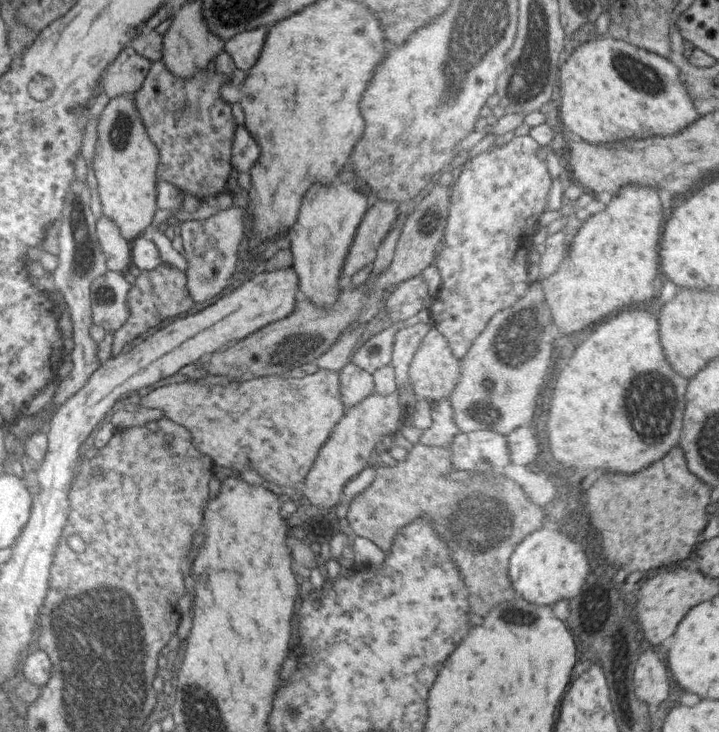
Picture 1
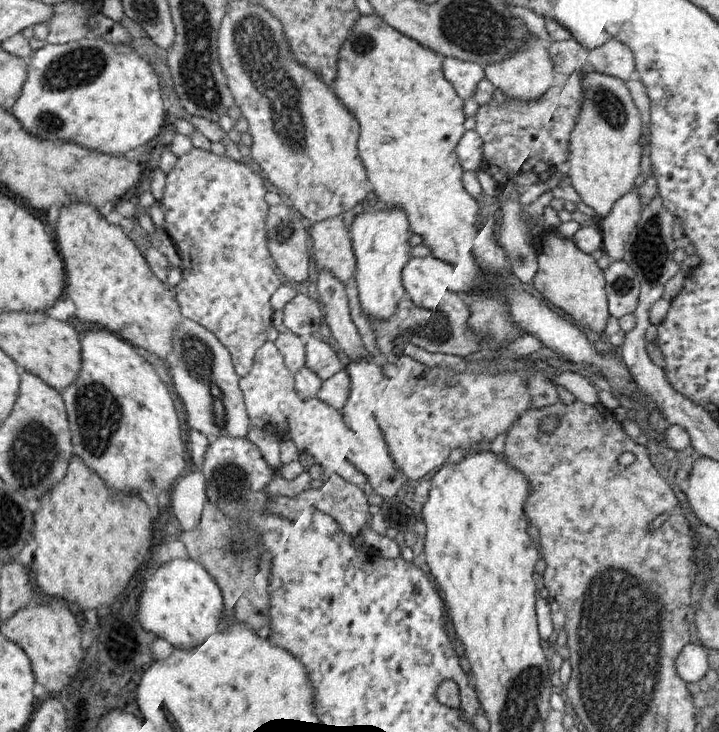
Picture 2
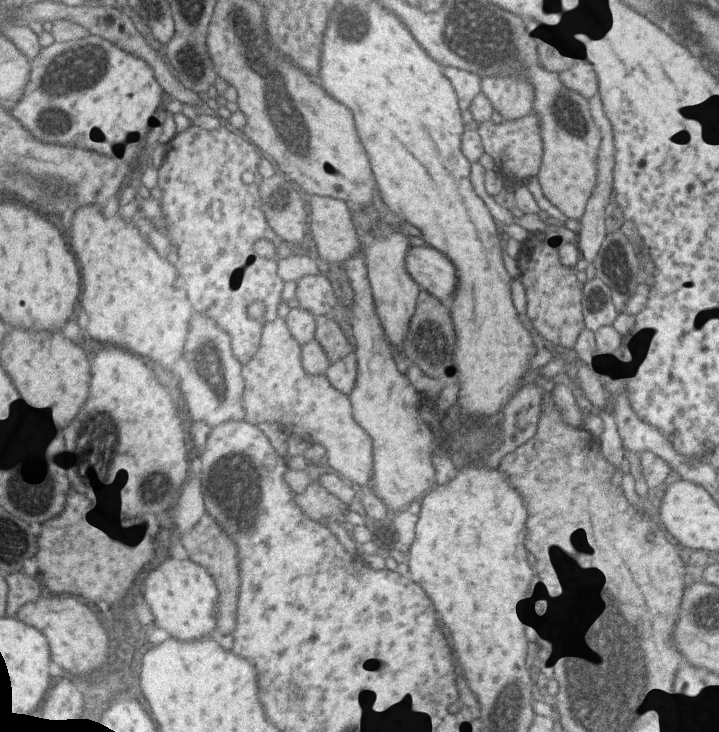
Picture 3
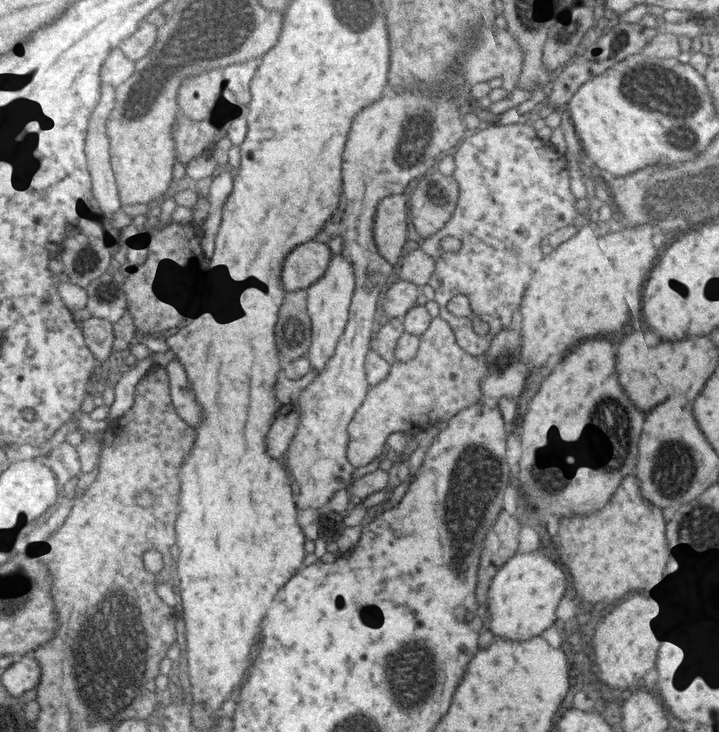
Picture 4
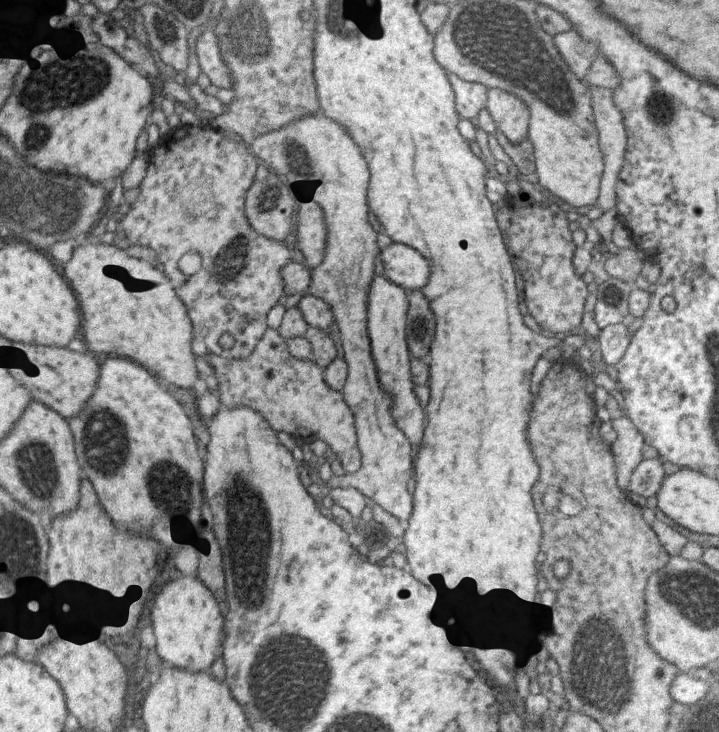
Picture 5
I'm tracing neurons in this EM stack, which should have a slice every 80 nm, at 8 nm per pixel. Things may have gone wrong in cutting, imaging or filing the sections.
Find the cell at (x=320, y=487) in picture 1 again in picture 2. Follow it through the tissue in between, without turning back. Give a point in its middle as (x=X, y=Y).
(x=269, y=398)

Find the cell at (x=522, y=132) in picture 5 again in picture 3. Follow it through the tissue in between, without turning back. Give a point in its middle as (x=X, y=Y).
(x=511, y=98)

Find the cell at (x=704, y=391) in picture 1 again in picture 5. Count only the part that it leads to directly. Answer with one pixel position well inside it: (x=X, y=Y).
(x=39, y=462)

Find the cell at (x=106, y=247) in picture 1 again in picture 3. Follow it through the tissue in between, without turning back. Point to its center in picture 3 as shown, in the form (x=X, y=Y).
(x=592, y=224)

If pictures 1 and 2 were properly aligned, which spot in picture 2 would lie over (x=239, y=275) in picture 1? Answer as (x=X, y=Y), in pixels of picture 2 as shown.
(x=485, y=245)

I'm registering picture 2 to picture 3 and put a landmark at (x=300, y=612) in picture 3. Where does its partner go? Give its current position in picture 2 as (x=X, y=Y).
(x=324, y=605)

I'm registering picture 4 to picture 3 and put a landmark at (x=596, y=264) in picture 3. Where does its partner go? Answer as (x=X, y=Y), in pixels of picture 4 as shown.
(x=104, y=258)

